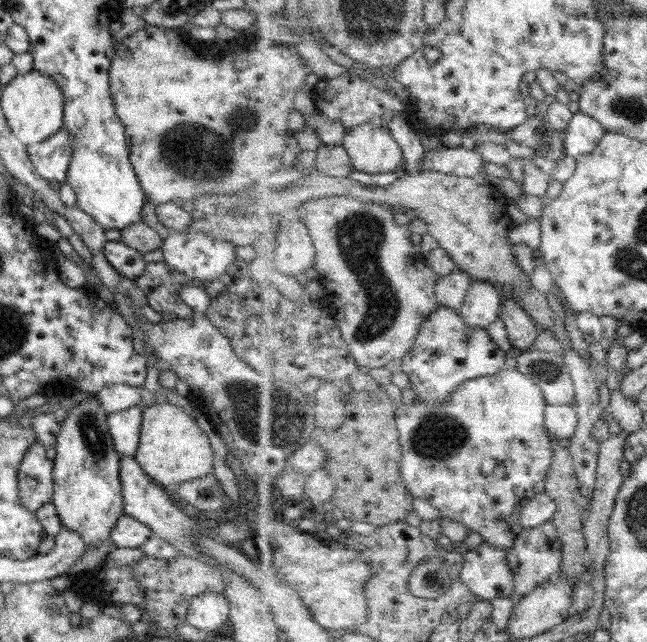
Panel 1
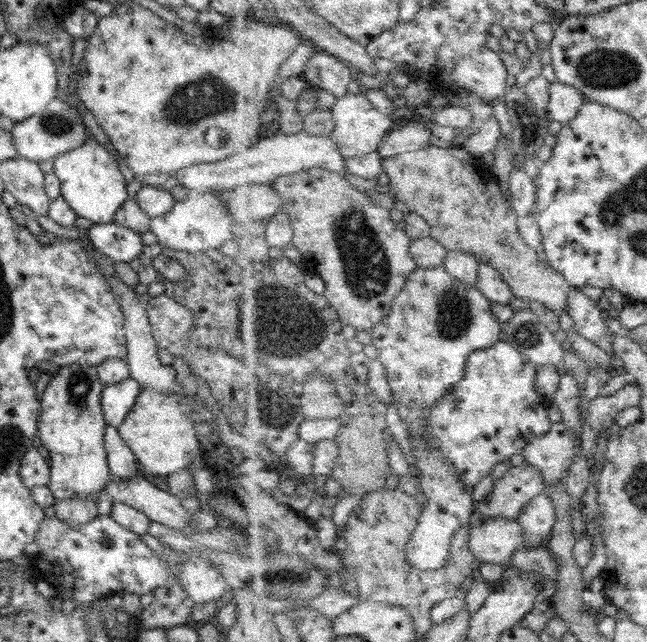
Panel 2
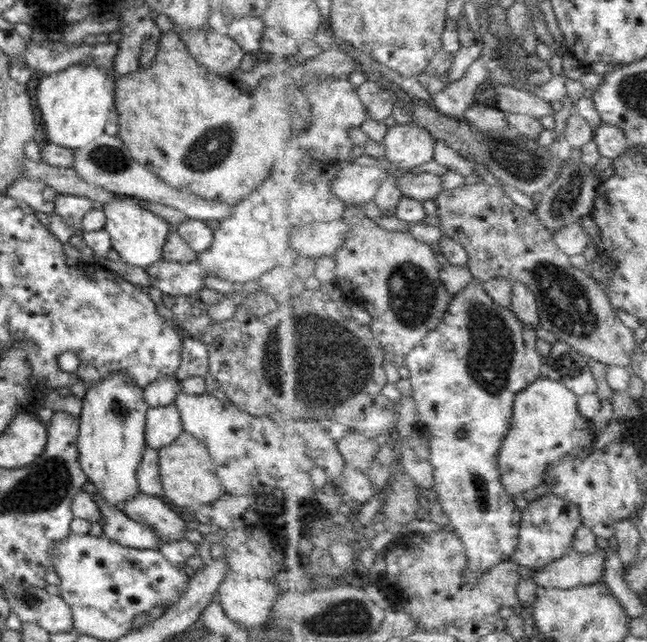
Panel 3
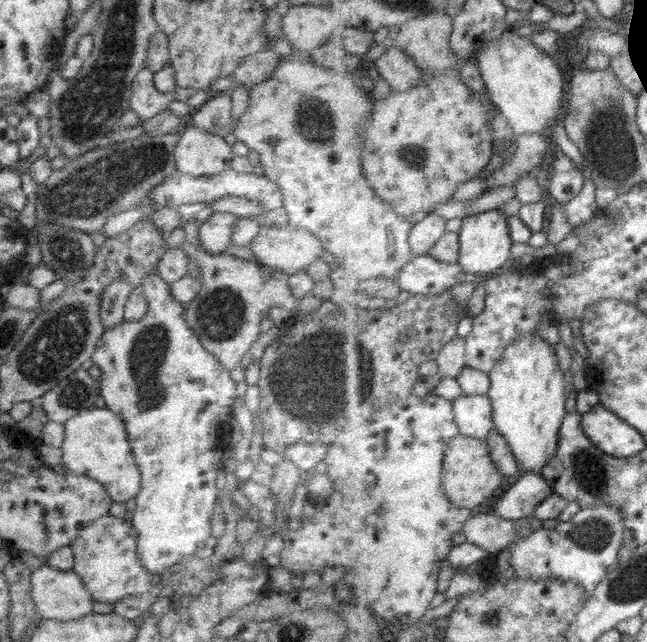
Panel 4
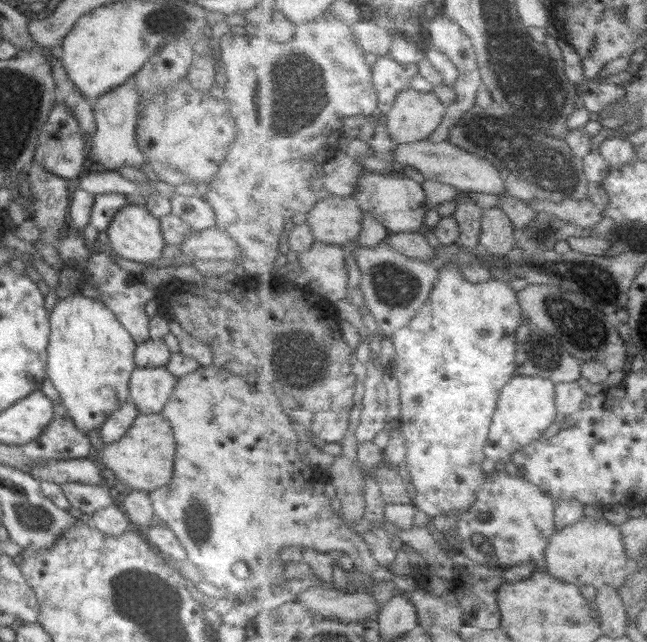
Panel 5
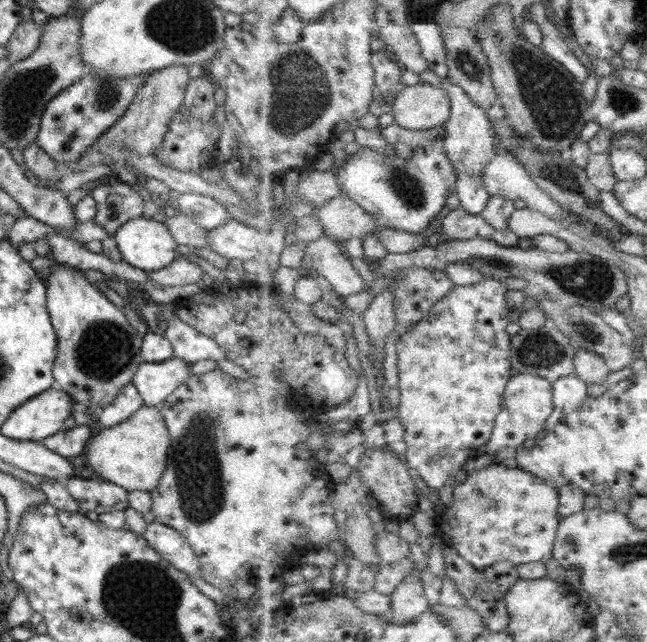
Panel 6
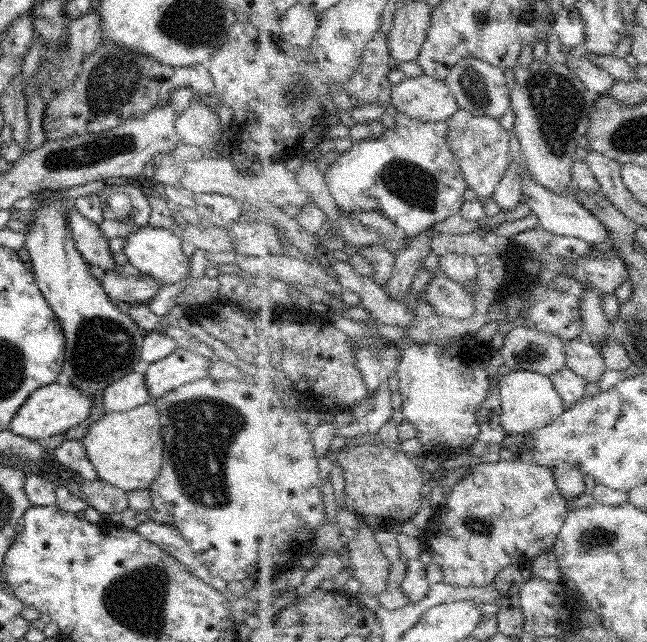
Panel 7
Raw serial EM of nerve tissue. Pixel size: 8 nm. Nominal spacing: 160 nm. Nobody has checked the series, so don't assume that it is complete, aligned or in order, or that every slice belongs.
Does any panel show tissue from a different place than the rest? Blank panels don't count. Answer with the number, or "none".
none

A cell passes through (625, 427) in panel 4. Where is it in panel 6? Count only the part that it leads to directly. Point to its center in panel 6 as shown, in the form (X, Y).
(44, 415)

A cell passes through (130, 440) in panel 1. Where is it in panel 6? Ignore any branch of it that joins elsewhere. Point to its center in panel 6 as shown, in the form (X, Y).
(155, 382)

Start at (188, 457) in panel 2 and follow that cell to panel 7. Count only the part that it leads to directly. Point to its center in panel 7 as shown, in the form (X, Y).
(124, 447)

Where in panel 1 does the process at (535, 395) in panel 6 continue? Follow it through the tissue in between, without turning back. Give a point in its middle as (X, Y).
(476, 459)

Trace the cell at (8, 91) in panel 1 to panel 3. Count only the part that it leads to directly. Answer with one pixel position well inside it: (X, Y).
(74, 104)

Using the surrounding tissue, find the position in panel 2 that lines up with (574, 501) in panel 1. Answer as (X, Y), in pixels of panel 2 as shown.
(563, 470)

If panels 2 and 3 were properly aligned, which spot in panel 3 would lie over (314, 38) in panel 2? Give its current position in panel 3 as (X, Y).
(352, 73)

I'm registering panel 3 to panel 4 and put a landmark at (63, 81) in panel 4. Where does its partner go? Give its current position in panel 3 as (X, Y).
(553, 51)

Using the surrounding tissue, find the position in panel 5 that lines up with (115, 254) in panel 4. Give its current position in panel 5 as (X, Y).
(496, 221)

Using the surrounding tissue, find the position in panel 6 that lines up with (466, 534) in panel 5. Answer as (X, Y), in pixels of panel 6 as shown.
(466, 534)

